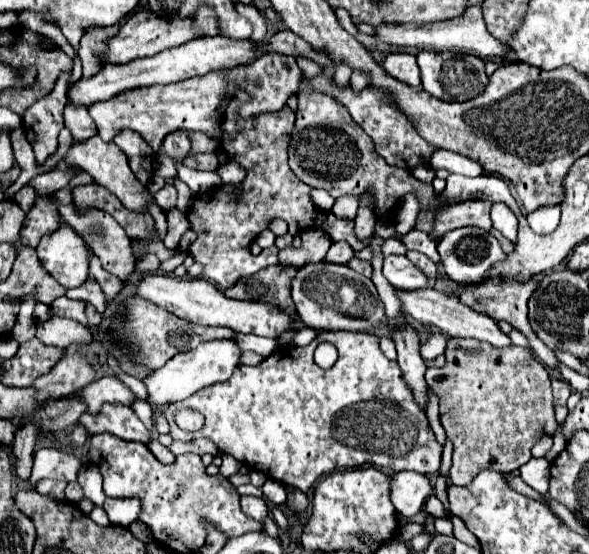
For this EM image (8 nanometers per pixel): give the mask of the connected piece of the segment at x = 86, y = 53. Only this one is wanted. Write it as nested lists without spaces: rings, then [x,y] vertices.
[[[114,25],[114,27],[106,27],[106,29],[90,29],[88,33],[84,33],[82,41],[80,41],[80,49],[78,49],[78,55],[80,55],[80,61],[82,61],[82,69],[84,69],[84,77],[94,77],[94,73],[98,73],[98,69],[102,67],[104,61],[98,61],[98,53],[104,47],[104,43],[114,37],[118,33],[120,25]]]

